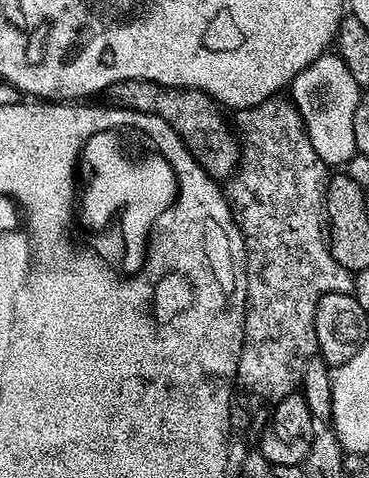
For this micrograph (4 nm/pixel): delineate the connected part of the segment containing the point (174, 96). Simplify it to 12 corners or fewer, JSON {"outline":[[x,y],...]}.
{"outline":[[117,81],[113,107],[167,123],[216,181],[239,170],[220,104],[192,87]]}

